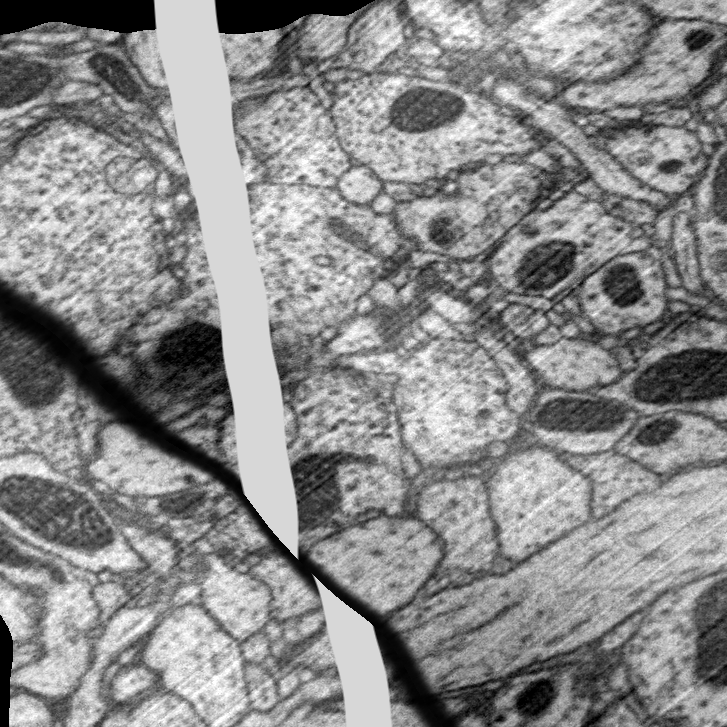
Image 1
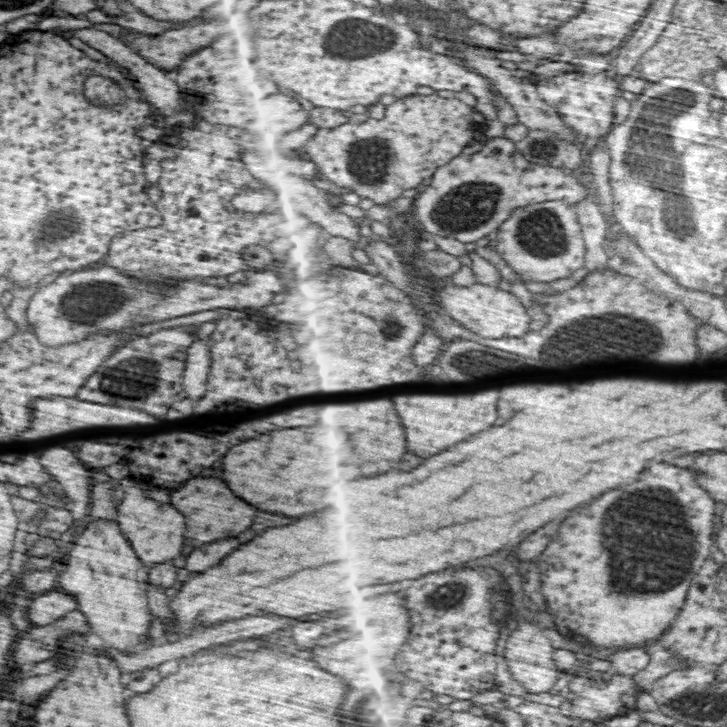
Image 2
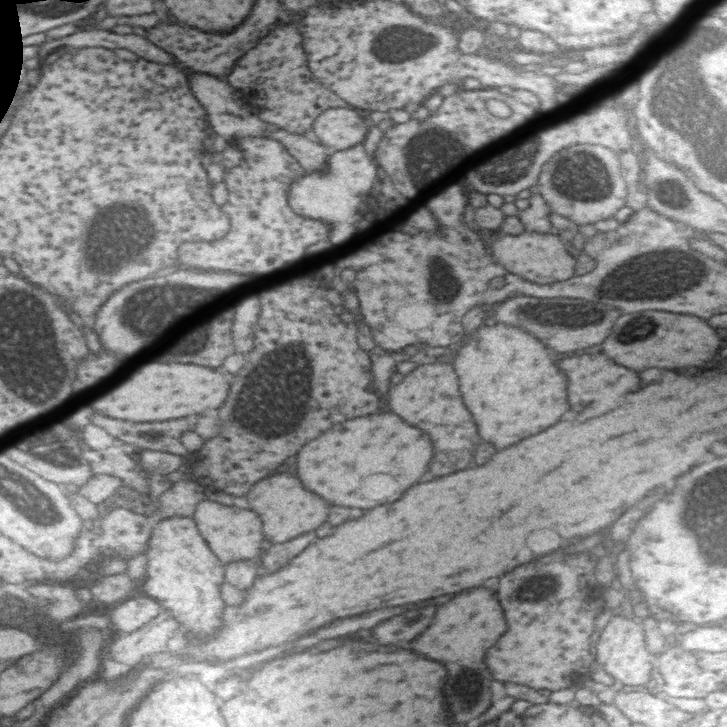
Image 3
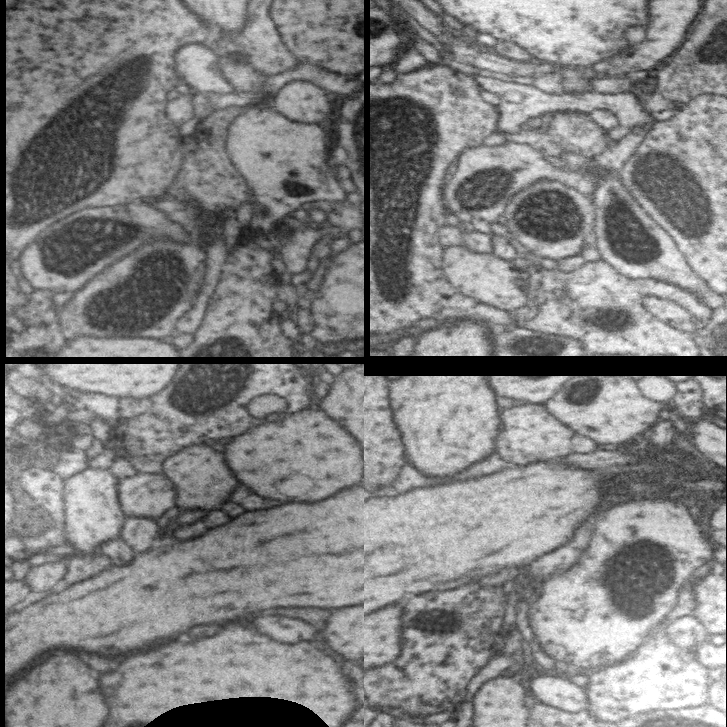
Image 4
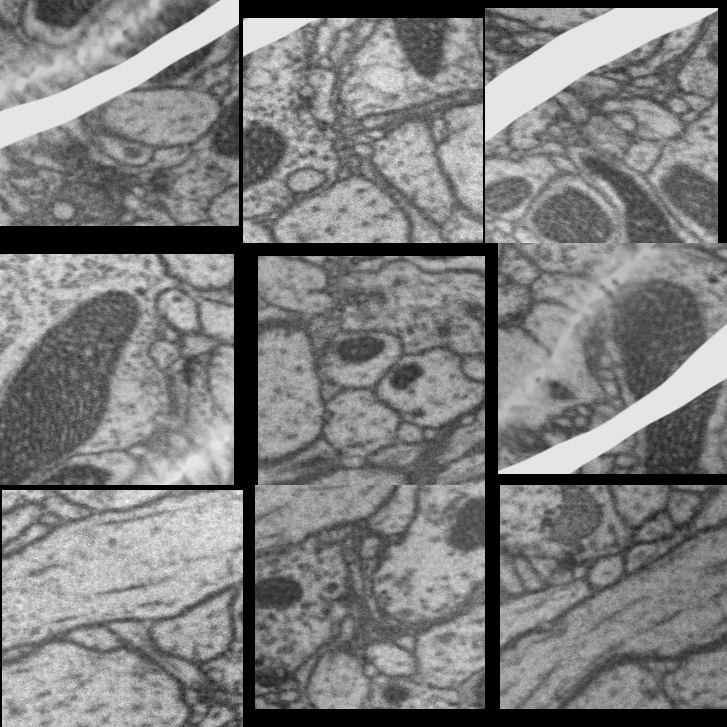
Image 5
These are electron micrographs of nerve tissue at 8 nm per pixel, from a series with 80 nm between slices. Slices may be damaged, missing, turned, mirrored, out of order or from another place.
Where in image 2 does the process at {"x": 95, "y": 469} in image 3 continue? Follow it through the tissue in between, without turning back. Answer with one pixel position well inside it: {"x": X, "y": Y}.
{"x": 64, "y": 465}

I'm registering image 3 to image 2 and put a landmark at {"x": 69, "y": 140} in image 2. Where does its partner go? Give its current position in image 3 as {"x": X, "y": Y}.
{"x": 119, "y": 146}

